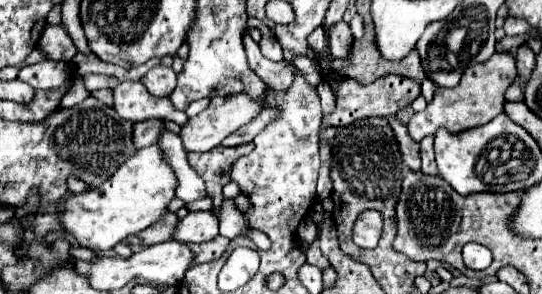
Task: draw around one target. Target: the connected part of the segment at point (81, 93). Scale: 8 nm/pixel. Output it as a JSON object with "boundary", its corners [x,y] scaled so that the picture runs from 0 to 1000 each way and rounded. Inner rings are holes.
{"boundary":[[[142,255],[142,262],[138,262],[138,276],[135,276],[131,310],[113,337],[109,371],[138,364],[142,350],[149,350],[149,344],[153,344],[153,337],[161,337],[161,330],[164,330],[164,310],[161,310],[161,303],[157,303],[157,289],[153,289],[153,262],[149,262],[149,255]]]}

